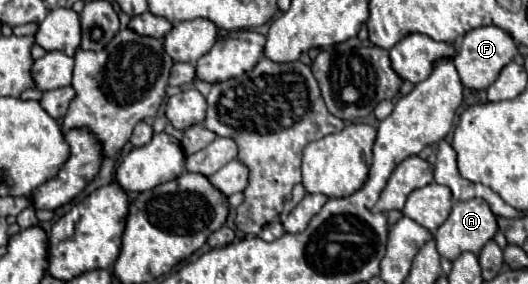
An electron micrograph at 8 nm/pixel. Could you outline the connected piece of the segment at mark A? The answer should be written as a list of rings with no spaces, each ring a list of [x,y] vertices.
[[[483,199],[459,201],[459,203],[453,205],[451,215],[447,217],[447,221],[435,233],[437,251],[439,251],[441,257],[445,257],[449,261],[455,261],[465,251],[479,253],[483,249],[483,245],[493,239],[495,231],[497,231],[497,217],[493,215],[493,211],[489,209],[489,205]]]

